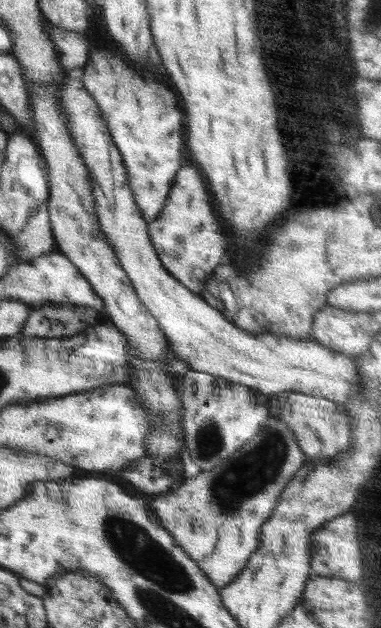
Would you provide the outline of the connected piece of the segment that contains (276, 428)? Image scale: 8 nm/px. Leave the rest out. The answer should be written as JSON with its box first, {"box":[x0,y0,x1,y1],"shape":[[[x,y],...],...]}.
{"box":[151,402,308,589],"shape":[[[270,402],[268,406],[268,419],[258,435],[210,471],[188,478],[172,491],[151,500],[151,508],[157,513],[161,526],[218,589],[225,588],[247,566],[248,559],[259,547],[261,527],[272,515],[279,497],[298,469],[308,463],[307,455],[299,448],[293,431],[277,417],[279,411],[275,403]]]}

